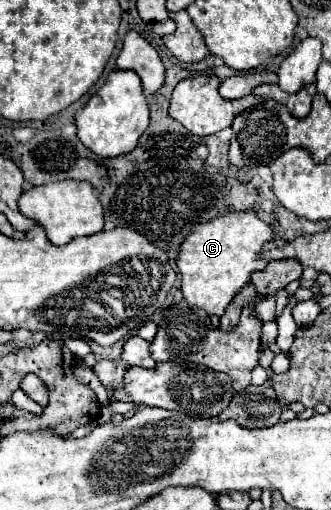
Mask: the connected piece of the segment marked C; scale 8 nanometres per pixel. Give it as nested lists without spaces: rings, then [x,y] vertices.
[[[226,212],[224,216],[218,216],[214,220],[210,220],[208,224],[200,224],[196,226],[190,236],[184,240],[184,244],[180,246],[180,254],[178,254],[178,270],[180,270],[180,280],[182,280],[182,294],[186,298],[186,302],[192,308],[202,308],[208,314],[216,314],[222,316],[224,310],[228,308],[228,304],[234,300],[234,296],[240,292],[240,288],[244,288],[250,282],[250,274],[256,270],[262,270],[268,262],[264,258],[260,258],[262,248],[266,242],[272,240],[272,230],[268,224],[264,224],[254,212]]]

